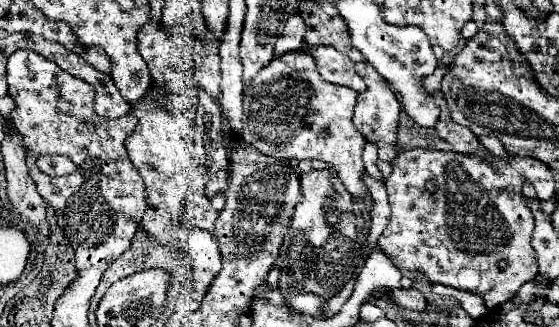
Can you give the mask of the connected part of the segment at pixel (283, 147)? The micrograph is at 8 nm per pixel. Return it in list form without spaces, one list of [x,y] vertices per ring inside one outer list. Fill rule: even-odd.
[[[304,50],[274,56],[262,70],[262,76],[256,74],[256,78],[252,78],[252,86],[244,90],[242,140],[274,158],[324,160],[336,166],[340,180],[350,194],[354,194],[364,208],[372,210],[374,200],[362,182],[362,148],[366,138],[352,124],[356,96],[358,92],[352,88],[326,82],[318,74],[314,58]],[[284,60],[290,64],[284,64]]]

